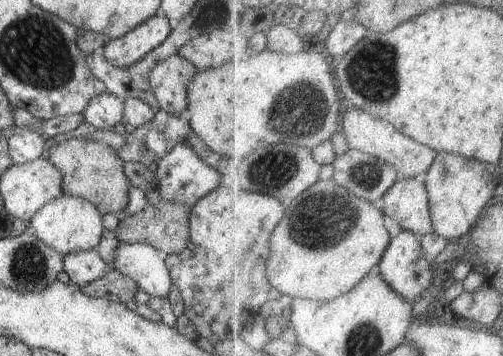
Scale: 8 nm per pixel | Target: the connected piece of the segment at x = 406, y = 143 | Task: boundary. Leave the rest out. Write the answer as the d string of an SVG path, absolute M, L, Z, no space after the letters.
M353 106L353 109L349 107L347 111L349 113L345 119L345 127L341 131L346 135L350 149L344 155L347 155L351 149L368 152L395 167L404 178L415 178L423 175L423 173L428 174L434 167L439 156L439 152L435 149L405 135L393 123L383 121L380 118L377 119L377 117L373 117L361 109Z

